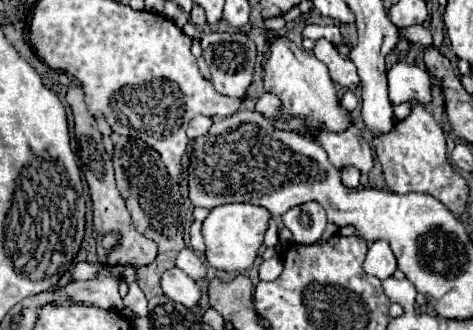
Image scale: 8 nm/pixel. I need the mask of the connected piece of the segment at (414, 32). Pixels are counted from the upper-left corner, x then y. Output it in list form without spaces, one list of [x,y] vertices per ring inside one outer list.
[[[410,27],[408,31],[404,31],[406,39],[414,41],[414,43],[420,43],[424,47],[430,47],[432,45],[432,33],[428,27]]]

